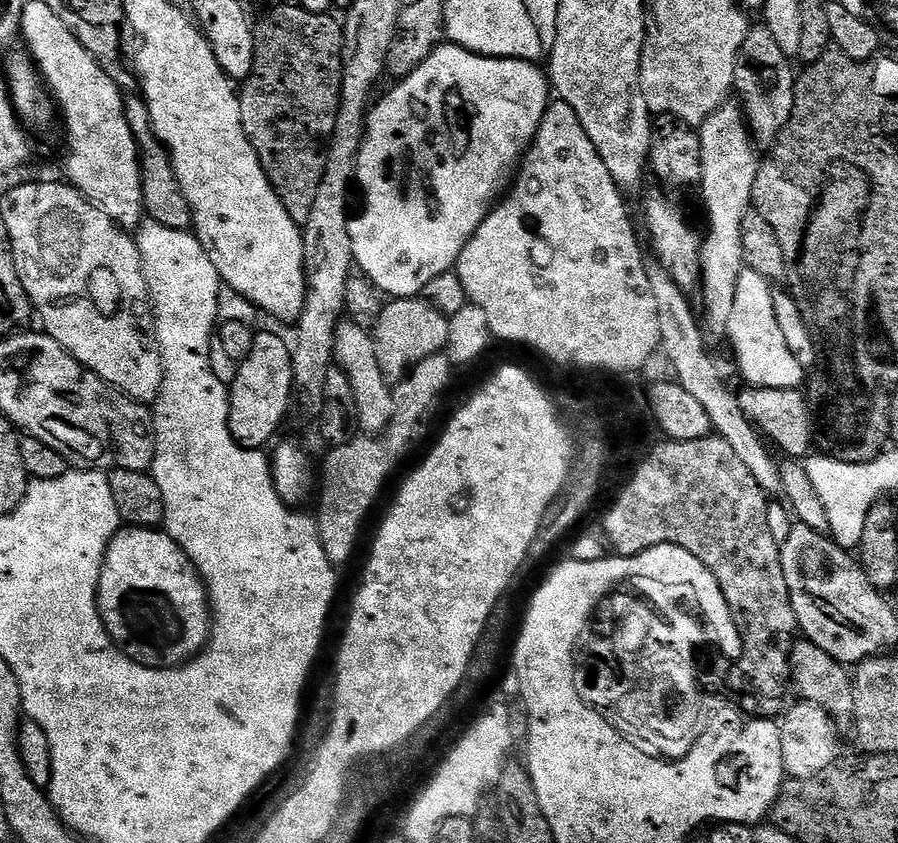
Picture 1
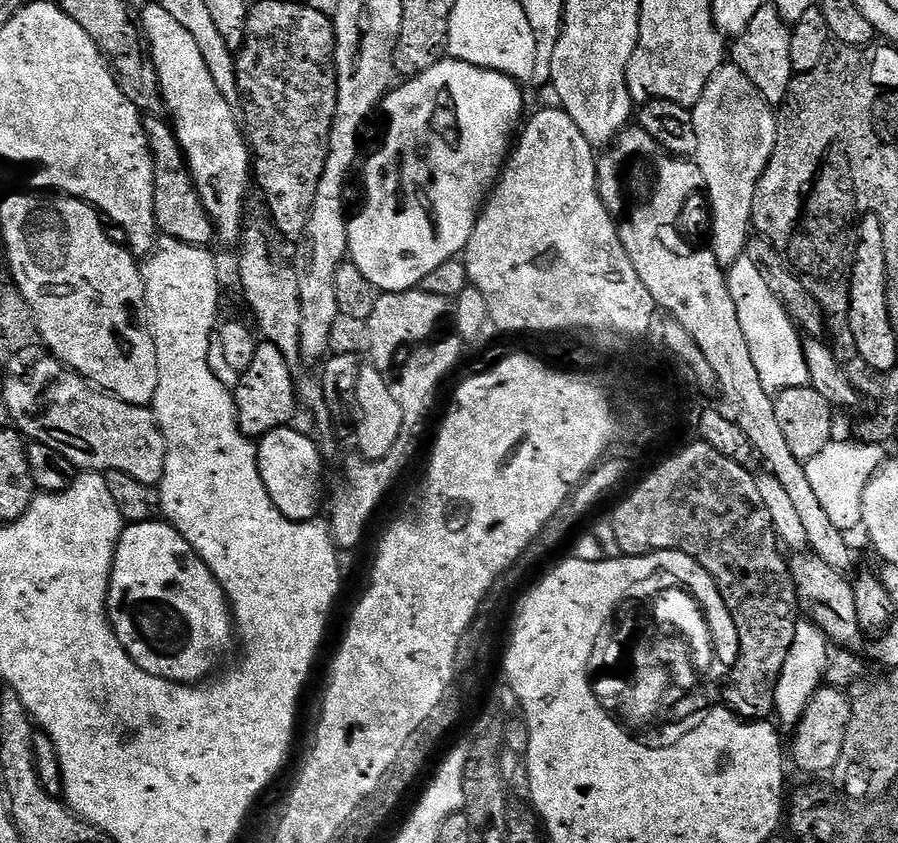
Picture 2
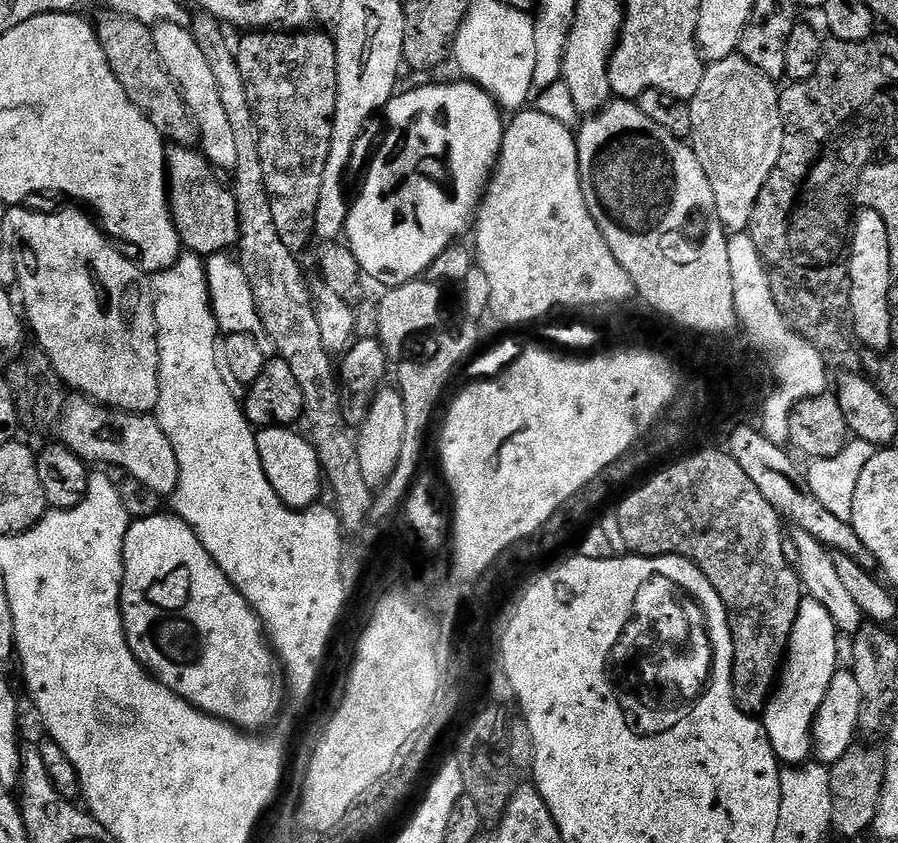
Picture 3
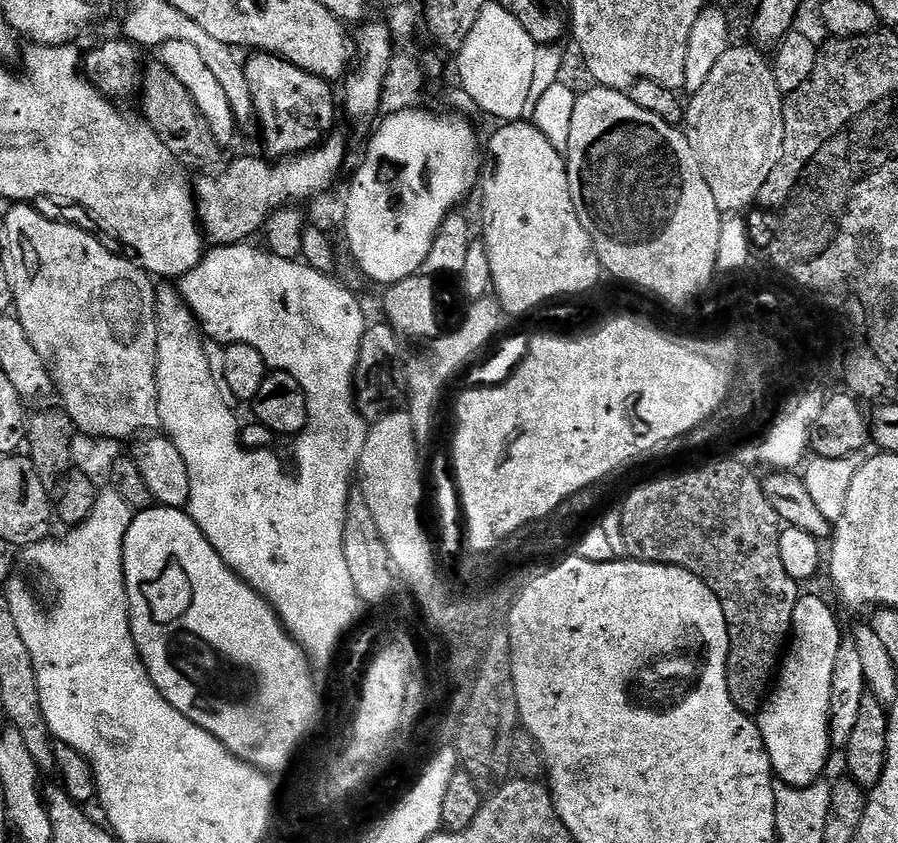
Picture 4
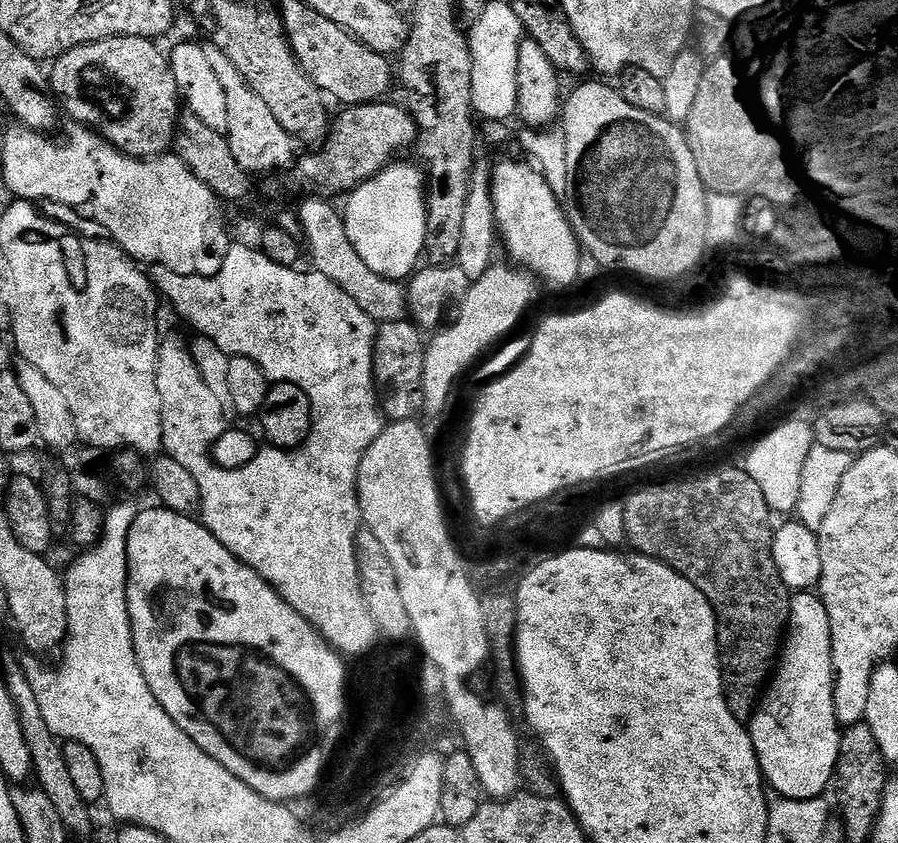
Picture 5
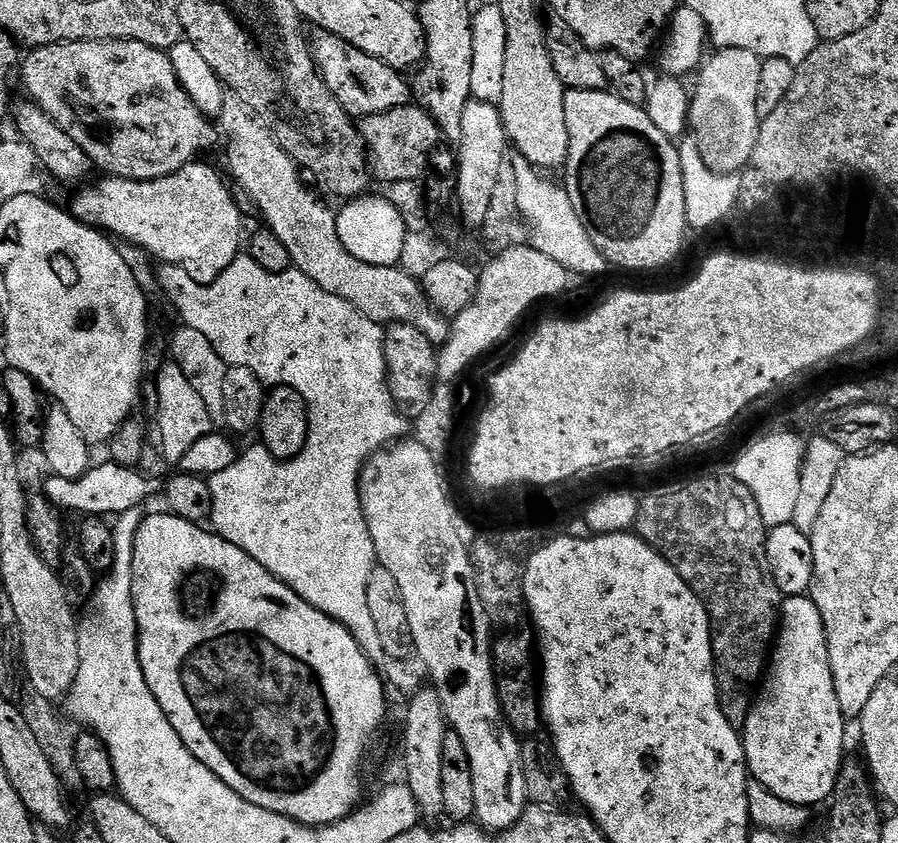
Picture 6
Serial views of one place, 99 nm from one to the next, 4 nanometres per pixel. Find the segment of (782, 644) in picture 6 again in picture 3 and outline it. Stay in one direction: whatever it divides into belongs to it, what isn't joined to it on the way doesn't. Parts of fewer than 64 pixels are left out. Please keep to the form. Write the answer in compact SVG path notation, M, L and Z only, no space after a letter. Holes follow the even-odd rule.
M805 595L798 606L798 618L794 618L794 630L788 639L788 650L778 677L778 683L762 713L762 723L770 738L770 746L777 760L784 766L800 766L813 755L812 723L826 698L826 690L830 690L830 682L838 670L836 664L840 660L840 644L834 618L830 618L830 610L822 606L810 595Z

